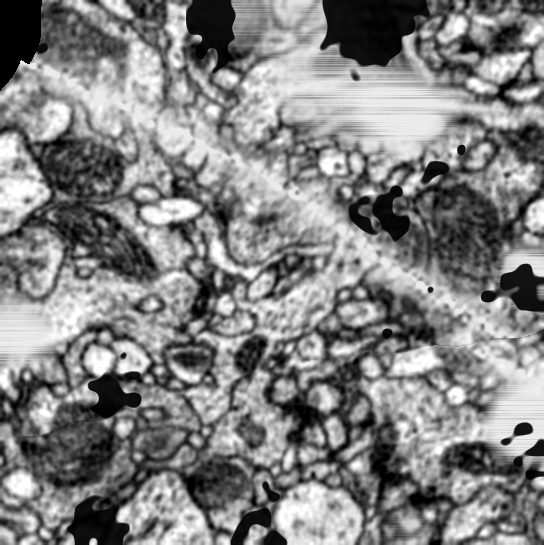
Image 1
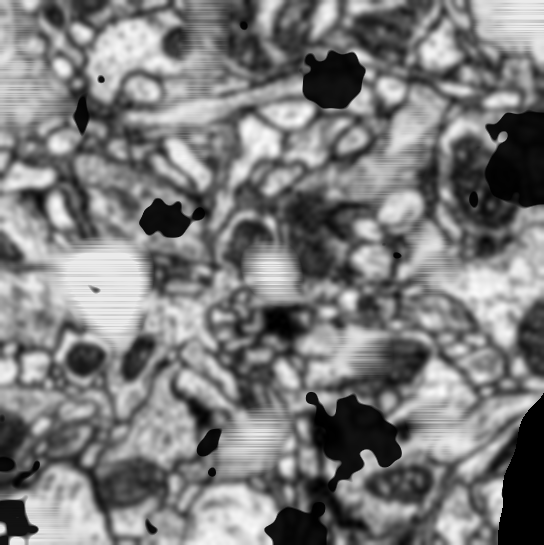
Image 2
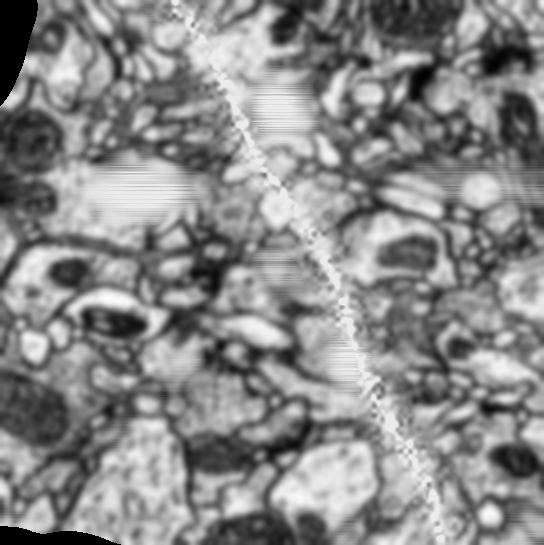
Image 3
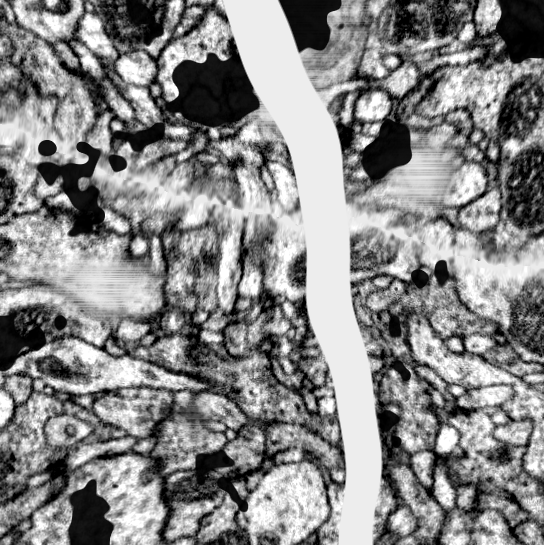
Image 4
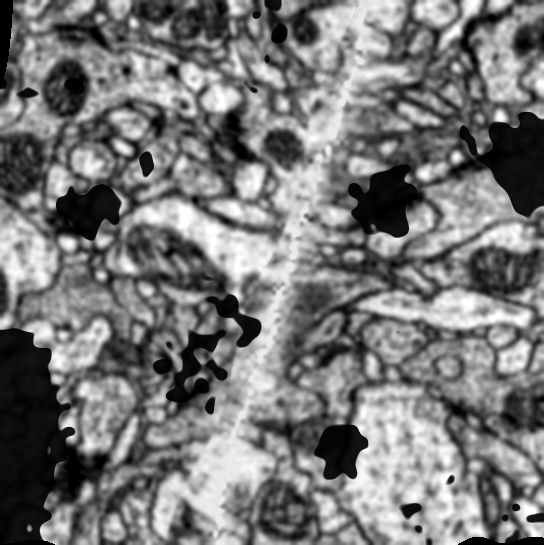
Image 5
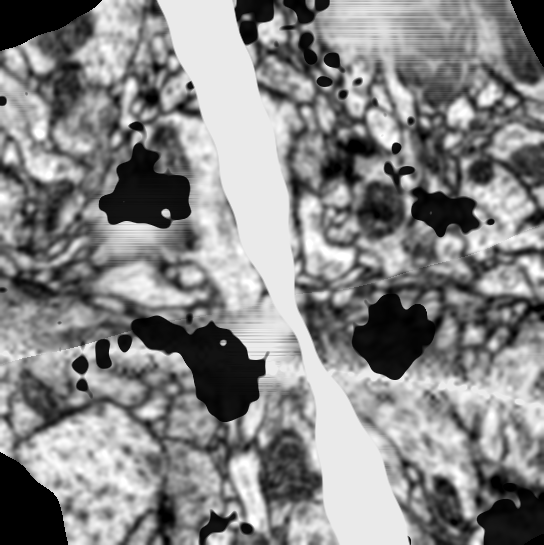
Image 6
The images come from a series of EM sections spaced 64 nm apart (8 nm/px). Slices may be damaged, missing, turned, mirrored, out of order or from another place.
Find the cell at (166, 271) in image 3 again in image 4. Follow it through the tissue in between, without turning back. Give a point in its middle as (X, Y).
(129, 329)

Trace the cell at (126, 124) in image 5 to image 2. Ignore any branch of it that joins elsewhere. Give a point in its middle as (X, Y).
(352, 141)

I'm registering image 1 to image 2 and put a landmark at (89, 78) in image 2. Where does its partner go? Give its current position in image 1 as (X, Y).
(243, 116)

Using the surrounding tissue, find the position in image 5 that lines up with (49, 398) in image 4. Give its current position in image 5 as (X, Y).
(469, 340)

